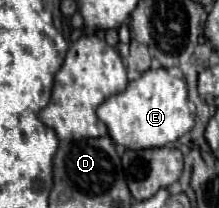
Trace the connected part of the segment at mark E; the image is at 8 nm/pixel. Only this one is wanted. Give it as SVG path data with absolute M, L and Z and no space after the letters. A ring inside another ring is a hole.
M166 68L142 72L142 76L130 82L124 92L104 100L96 114L108 126L110 138L130 150L160 148L172 144L194 126L194 116L188 110L186 84L182 78L170 76Z

